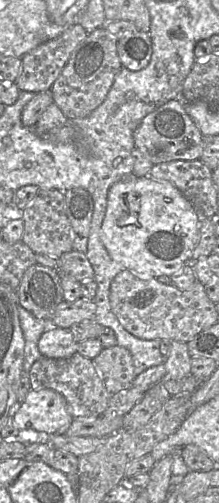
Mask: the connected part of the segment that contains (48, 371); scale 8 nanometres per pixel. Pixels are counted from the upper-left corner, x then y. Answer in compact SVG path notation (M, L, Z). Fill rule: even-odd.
M77 352L69 358L42 357L33 363L28 375L32 390L49 388L62 394L74 418L102 414L107 409L112 396L105 388L93 361Z

